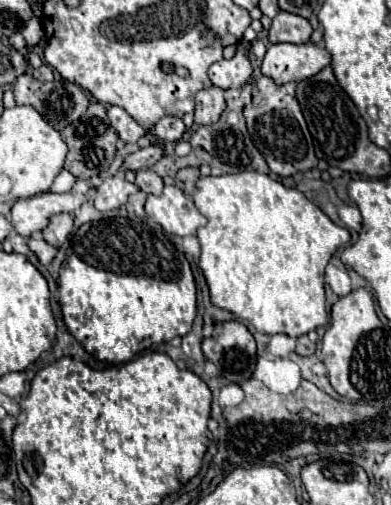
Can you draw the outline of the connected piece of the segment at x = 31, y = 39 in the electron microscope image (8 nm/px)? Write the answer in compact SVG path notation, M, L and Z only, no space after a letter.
M32 17L26 26L21 30L24 39L26 40L27 46L35 47L38 42L44 37L44 30L41 25L40 19Z

